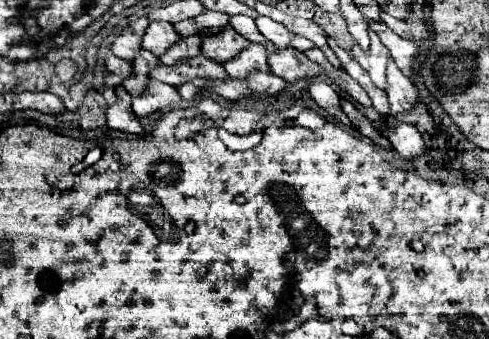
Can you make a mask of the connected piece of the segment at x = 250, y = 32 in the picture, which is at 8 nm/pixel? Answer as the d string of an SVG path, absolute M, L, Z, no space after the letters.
M231 16L231 26L241 34L245 36L249 42L257 42L257 44L263 44L267 50L277 50L255 26L255 22L249 18L249 16Z

